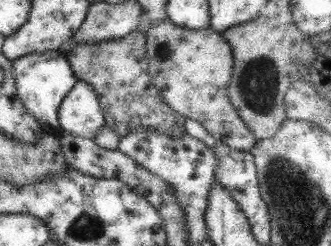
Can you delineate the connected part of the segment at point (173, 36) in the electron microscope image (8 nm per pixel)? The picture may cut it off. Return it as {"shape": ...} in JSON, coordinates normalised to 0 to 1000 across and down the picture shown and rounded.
{"shape":[[[508,73],[462,98],[438,138],[450,305],[502,423],[559,484],[604,496],[653,569],[701,610],[758,614],[776,561],[725,480],[689,390],[707,240],[704,203],[674,142],[634,110],[568,122],[532,106]]]}

